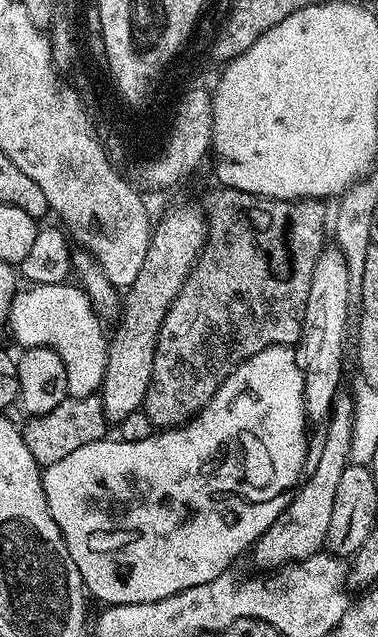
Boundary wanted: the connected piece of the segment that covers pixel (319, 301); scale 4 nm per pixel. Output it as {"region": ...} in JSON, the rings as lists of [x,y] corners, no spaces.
{"region":[[[326,247],[320,252],[318,263],[314,263],[314,275],[310,279],[310,295],[306,298],[306,315],[300,332],[300,340],[295,346],[296,362],[304,376],[304,411],[309,422],[327,422],[332,406],[341,392],[340,376],[344,373],[344,340],[349,340],[348,312],[354,309],[354,295],[350,291],[350,275],[342,251]]]}

